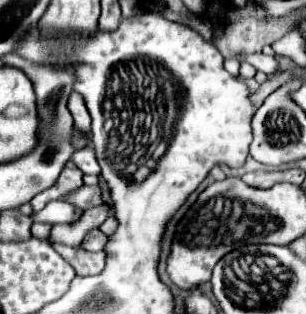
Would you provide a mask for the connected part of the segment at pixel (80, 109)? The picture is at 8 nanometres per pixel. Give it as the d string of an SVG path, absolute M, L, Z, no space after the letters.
M73 92L71 98L69 98L69 104L67 104L69 112L73 114L73 120L75 120L75 126L79 130L91 130L91 118L89 118L89 112L87 112L87 106L85 106L85 100L81 94Z

